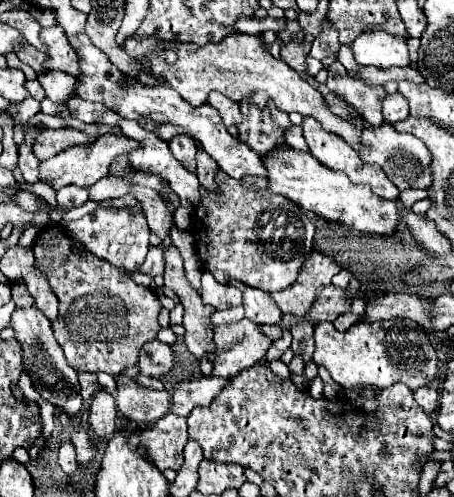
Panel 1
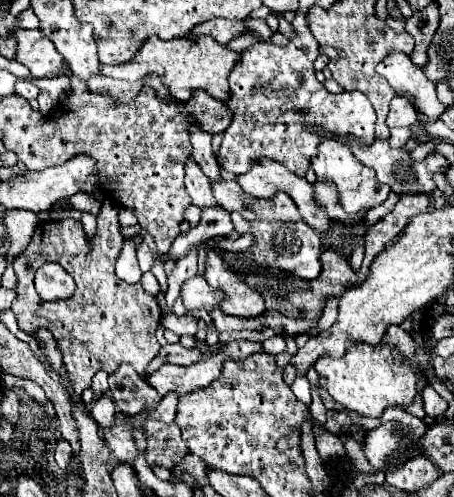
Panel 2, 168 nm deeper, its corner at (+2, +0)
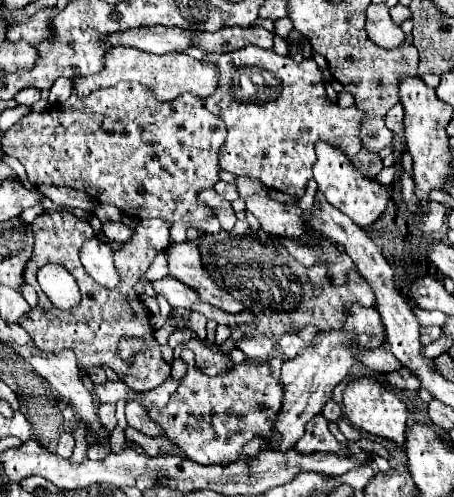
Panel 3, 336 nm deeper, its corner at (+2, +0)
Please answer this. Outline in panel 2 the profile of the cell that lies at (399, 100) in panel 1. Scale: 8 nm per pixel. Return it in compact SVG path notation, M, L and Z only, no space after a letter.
M396 95L390 103L390 113L388 113L386 125L392 129L392 127L412 127L416 123L418 123L418 117L416 117L412 103L408 99Z

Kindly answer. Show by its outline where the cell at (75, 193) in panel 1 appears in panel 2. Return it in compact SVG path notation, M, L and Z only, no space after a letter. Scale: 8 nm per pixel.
M89 212L82 213L82 227L84 227L84 231L86 231L86 235L88 235L88 239L94 239L94 235L96 235L96 218Z

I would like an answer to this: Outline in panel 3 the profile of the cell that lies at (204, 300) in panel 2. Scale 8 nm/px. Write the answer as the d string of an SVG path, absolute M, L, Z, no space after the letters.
M166 277L166 279L162 279L162 281L154 281L152 287L154 287L156 293L162 293L172 307L190 309L192 303L200 301L200 295L196 295L198 291L194 291L192 287L180 283L180 281L174 279L174 277Z

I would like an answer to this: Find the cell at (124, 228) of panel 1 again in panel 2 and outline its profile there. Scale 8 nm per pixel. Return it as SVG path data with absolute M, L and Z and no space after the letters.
M124 239L124 249L116 261L116 275L126 283L138 283L142 277L142 271L136 259L136 247L132 239Z

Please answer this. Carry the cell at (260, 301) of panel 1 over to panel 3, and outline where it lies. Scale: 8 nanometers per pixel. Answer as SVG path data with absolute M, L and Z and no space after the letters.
M184 241L178 245L172 245L168 251L168 267L170 275L178 281L186 283L188 287L196 289L200 293L200 299L222 309L228 313L242 313L244 305L236 301L226 289L216 285L212 277L208 275L206 267L202 265L200 247L194 241Z

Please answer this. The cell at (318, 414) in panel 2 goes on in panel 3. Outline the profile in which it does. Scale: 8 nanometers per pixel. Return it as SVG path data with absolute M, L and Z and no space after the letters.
M320 413L316 415L316 419L308 423L304 437L294 445L294 449L300 453L314 453L314 451L336 453L336 451L346 451L346 445L340 445L334 439L334 435L328 429L328 419Z

